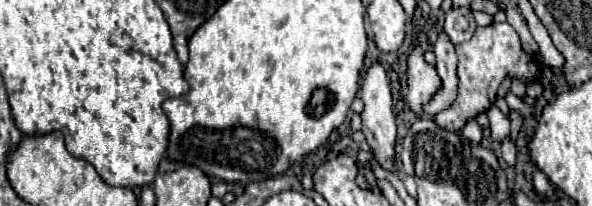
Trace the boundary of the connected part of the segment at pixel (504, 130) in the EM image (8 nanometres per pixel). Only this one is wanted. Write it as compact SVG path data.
M493 105L489 111L487 111L487 117L489 117L489 129L491 129L491 137L495 139L495 141L503 141L503 139L507 139L509 137L509 131L511 131L511 127L509 127L509 119Z

